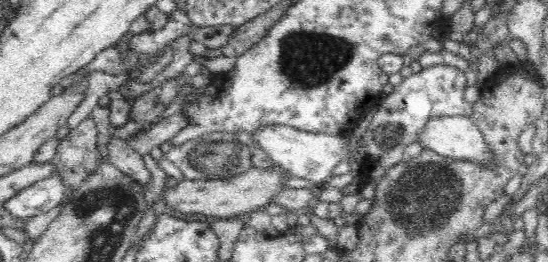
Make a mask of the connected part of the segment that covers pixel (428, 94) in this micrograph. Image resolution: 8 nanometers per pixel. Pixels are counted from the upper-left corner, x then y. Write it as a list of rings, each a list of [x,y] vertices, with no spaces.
[[[435,65],[424,69],[418,74],[406,74],[406,80],[379,102],[375,107],[376,113],[361,135],[360,146],[364,162],[360,165],[359,198],[361,201],[375,200],[378,188],[387,173],[405,161],[405,149],[418,141],[419,132],[431,117],[439,114],[472,114],[472,105],[463,98],[467,89],[465,72],[459,67]]]

